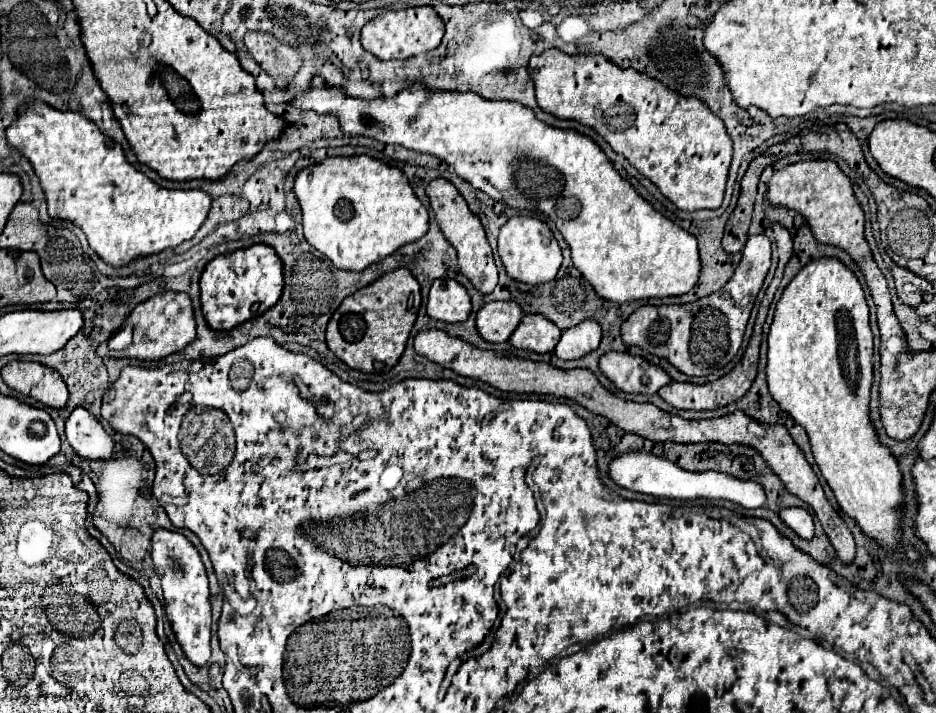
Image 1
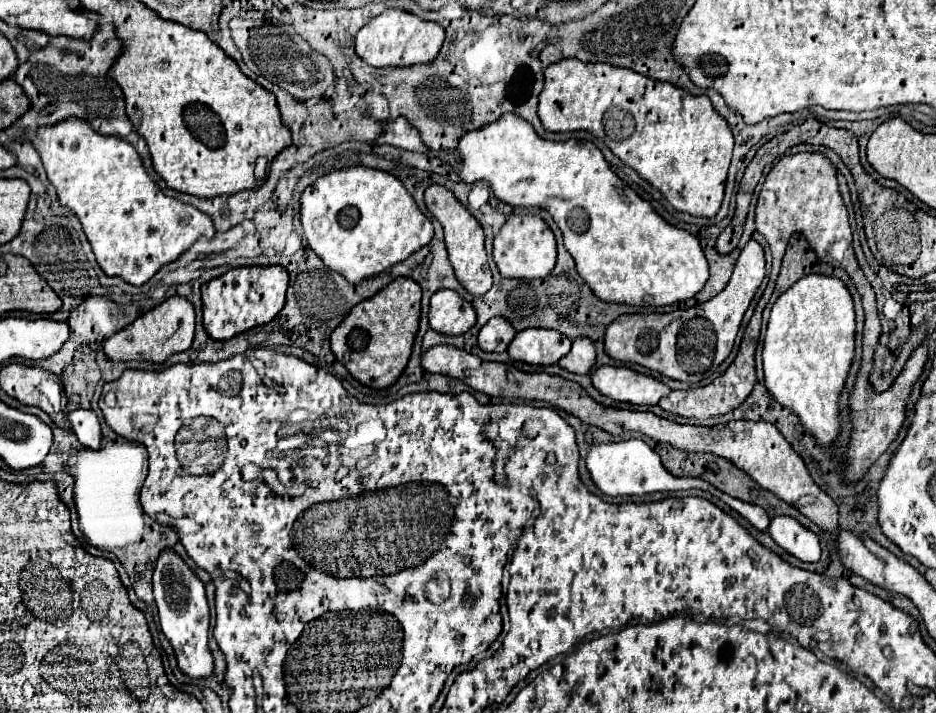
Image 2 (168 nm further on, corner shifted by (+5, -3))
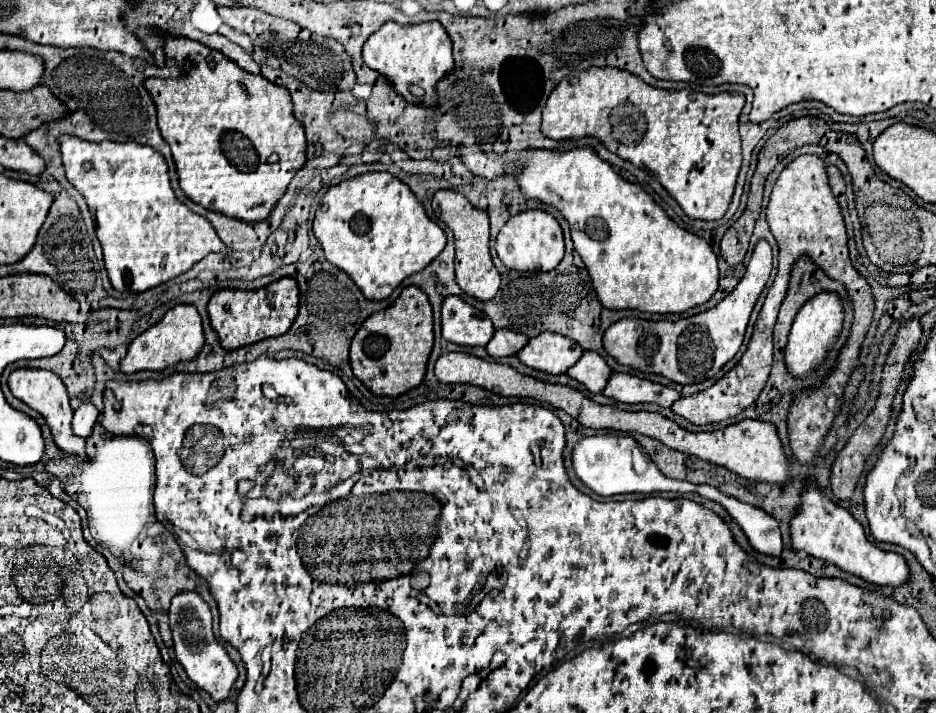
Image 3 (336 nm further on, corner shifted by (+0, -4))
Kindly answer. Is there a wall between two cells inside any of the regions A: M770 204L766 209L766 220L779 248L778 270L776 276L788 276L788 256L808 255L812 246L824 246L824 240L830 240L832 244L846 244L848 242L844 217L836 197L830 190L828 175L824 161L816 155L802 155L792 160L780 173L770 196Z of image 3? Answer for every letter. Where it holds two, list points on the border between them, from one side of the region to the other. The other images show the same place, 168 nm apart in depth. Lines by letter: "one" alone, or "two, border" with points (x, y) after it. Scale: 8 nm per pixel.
A: one

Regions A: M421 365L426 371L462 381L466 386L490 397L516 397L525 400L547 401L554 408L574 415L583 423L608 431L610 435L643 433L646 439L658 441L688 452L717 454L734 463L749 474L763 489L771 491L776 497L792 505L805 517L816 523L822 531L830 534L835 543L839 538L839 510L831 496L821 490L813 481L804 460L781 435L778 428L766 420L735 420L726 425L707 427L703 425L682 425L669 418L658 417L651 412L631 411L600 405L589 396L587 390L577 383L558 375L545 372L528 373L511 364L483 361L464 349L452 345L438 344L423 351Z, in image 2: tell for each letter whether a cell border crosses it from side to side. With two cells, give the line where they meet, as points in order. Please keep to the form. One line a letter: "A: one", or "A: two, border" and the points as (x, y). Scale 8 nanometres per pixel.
A: one

